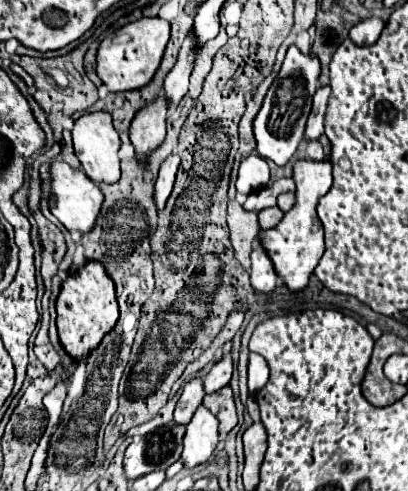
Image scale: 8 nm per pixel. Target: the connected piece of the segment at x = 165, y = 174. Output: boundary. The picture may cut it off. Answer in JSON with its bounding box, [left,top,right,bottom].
[154,151,180,205]

